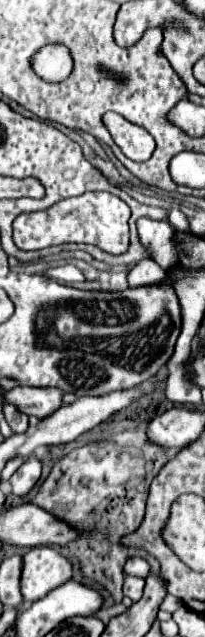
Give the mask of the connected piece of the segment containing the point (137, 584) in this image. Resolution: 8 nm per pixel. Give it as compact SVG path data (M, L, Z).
M128 575L124 579L124 595L130 597L132 601L138 601L142 597L142 589L144 589L144 579L142 577Z

